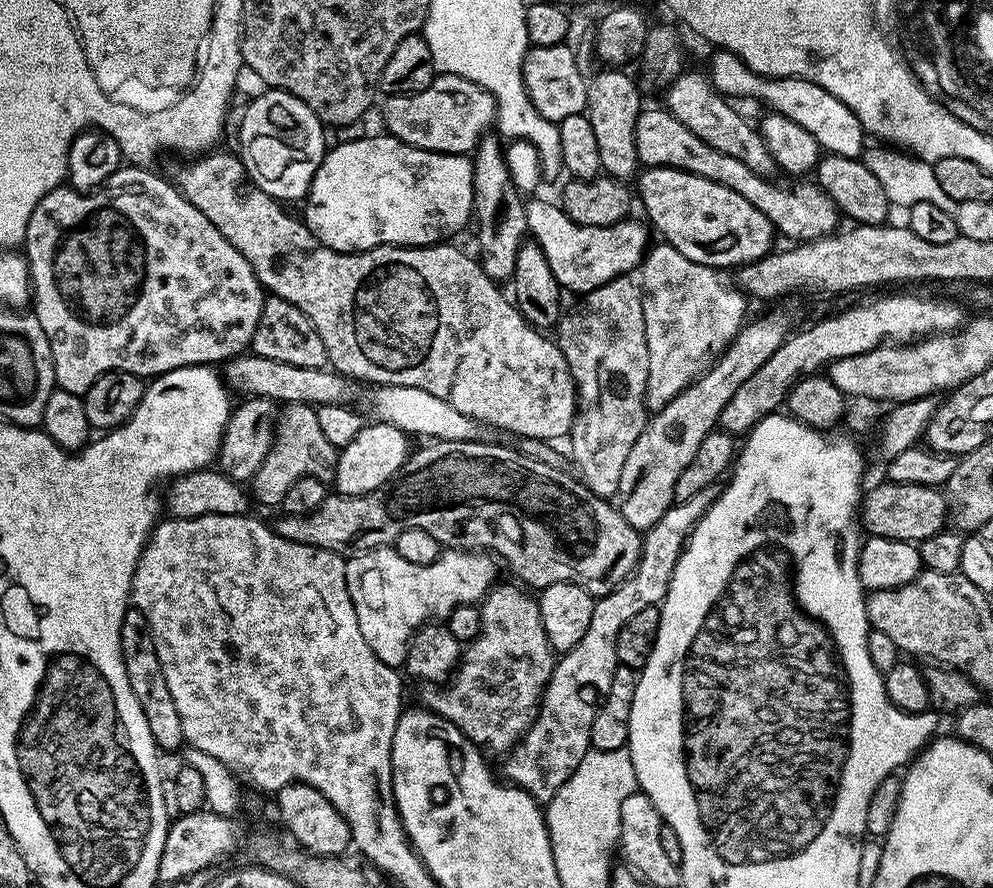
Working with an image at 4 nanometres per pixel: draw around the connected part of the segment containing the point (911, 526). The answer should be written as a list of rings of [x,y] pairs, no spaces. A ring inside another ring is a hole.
[[[883,482],[863,493],[858,509],[858,520],[868,536],[894,538],[916,544],[930,538],[930,534],[945,531],[950,520],[947,495],[940,488]]]

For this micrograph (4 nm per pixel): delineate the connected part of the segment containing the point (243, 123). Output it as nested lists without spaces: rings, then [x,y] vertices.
[[[268,88],[261,96],[250,100],[243,109],[240,120],[239,155],[244,162],[244,172],[253,180],[259,191],[273,200],[303,201],[308,195],[314,174],[324,161],[325,125],[312,113],[310,106],[294,94],[280,88]]]

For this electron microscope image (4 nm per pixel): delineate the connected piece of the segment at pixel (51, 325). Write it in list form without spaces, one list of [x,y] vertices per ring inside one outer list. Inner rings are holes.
[[[122,166],[117,172],[110,174],[101,188],[92,192],[76,192],[70,186],[58,187],[46,194],[46,198],[38,202],[34,214],[30,214],[22,245],[31,276],[30,300],[32,304],[36,303],[34,314],[42,330],[46,330],[46,342],[50,342],[57,385],[62,390],[70,390],[70,394],[83,396],[86,390],[90,390],[90,386],[94,386],[96,379],[107,372],[129,372],[141,378],[155,378],[170,370],[189,368],[195,364],[223,365],[249,351],[256,327],[262,318],[266,290],[258,282],[250,262],[246,262],[244,255],[230,246],[230,242],[215,228],[210,218],[206,218],[202,210],[195,208],[173,181],[171,184],[148,171],[152,170],[144,166]]]

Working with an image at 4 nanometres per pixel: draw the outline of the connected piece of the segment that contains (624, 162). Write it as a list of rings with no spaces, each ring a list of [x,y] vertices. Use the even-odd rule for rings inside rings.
[[[600,70],[596,77],[588,80],[586,106],[584,112],[594,130],[594,139],[598,142],[598,158],[603,175],[613,176],[615,180],[632,182],[637,179],[641,167],[634,146],[634,126],[638,114],[642,111],[640,104],[641,89],[637,81],[627,76],[624,70]]]

